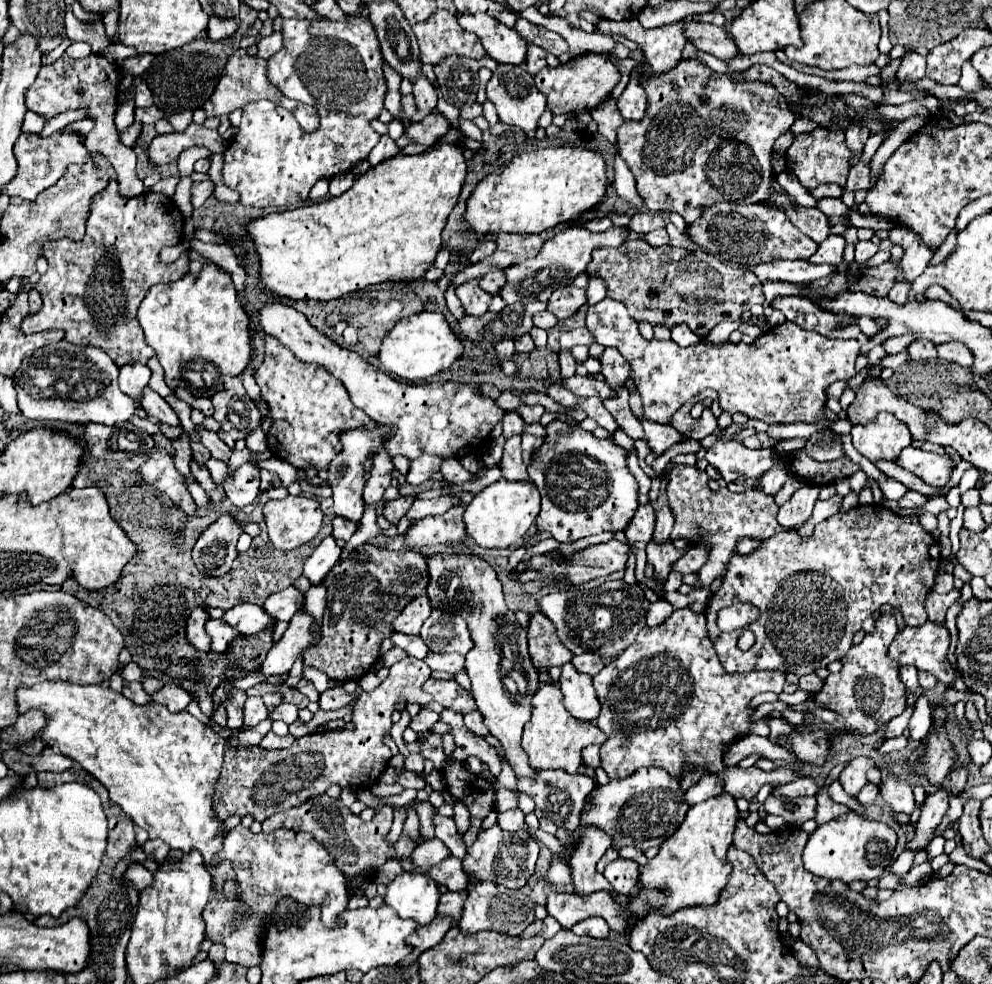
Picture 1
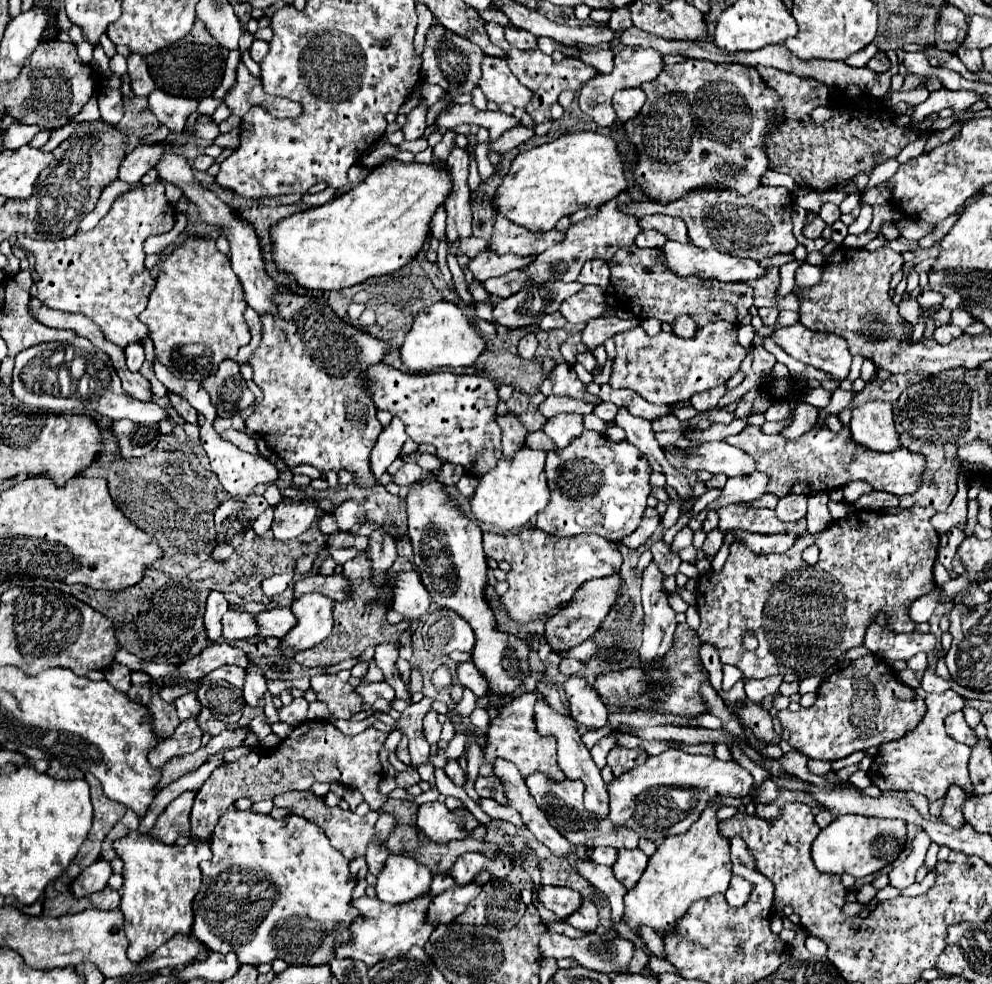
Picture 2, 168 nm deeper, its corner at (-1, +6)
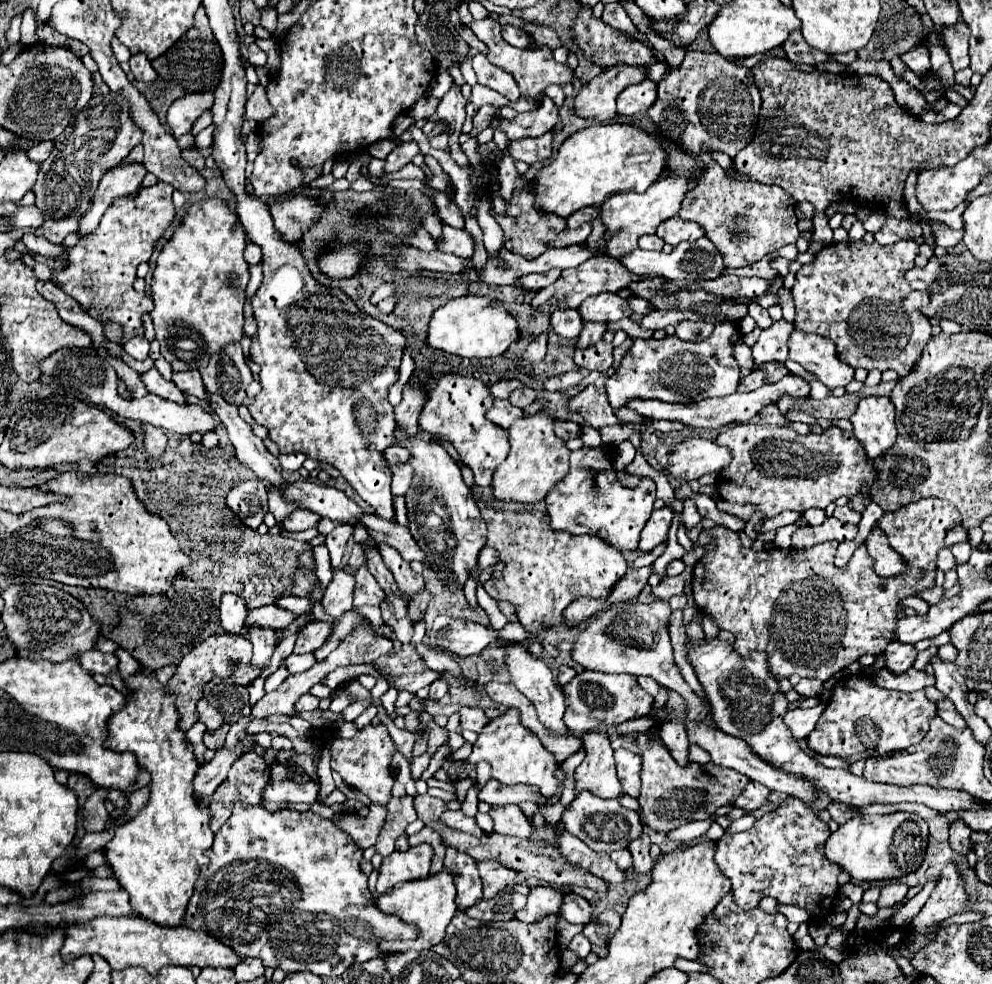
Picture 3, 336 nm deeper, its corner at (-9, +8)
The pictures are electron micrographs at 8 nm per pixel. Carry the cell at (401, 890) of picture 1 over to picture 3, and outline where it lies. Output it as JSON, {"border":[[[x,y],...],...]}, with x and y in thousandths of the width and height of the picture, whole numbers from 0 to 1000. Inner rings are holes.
{"border":[[[431,857],[421,861],[413,861],[411,865],[397,865],[387,871],[385,881],[381,885],[379,908],[387,908],[399,897],[429,893],[433,889],[433,877],[438,871],[438,863]]]}

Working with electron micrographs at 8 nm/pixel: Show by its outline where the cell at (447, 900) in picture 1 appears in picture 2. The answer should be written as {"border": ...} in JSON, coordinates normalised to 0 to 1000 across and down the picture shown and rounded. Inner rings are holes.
{"border":[[[438,889],[438,893],[435,893],[435,899],[433,899],[433,905],[438,908],[438,910],[442,910],[442,908],[446,908],[446,905],[450,905],[450,903],[454,903],[454,901],[460,901],[460,897],[458,895],[454,895],[454,891],[452,889]]]}

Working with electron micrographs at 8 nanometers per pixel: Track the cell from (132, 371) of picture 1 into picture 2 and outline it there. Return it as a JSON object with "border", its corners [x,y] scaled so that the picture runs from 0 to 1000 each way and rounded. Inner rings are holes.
{"border":[[[131,349],[131,351],[125,355],[125,359],[127,359],[127,371],[129,371],[129,375],[131,375],[131,377],[139,377],[139,375],[143,373],[145,365],[147,365],[143,351],[141,351],[141,349]]]}

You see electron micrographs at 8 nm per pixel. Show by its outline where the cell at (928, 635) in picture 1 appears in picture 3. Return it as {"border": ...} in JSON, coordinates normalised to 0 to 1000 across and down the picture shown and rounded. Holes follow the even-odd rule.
{"border":[[[897,651],[891,668],[893,668],[893,678],[897,678],[897,682],[901,682],[901,686],[911,684],[913,680],[919,678],[919,674],[923,672],[923,658],[919,653],[907,653],[907,651]]]}

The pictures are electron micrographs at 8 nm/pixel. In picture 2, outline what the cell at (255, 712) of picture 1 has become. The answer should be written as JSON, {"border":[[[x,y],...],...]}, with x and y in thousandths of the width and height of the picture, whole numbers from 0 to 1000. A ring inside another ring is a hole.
{"border":[[[250,674],[248,678],[248,692],[246,692],[246,712],[252,716],[252,718],[260,718],[266,704],[270,702],[268,698],[268,688],[266,688],[266,682],[258,676],[258,674]]]}

